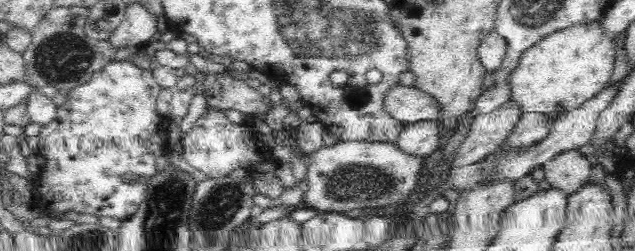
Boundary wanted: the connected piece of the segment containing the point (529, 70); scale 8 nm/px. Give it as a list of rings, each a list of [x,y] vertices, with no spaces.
[[[602,18],[551,32],[521,54],[518,66],[510,74],[510,99],[520,103],[524,112],[539,112],[553,117],[574,110],[610,83],[616,62],[614,54],[616,54],[614,37],[606,33]]]

